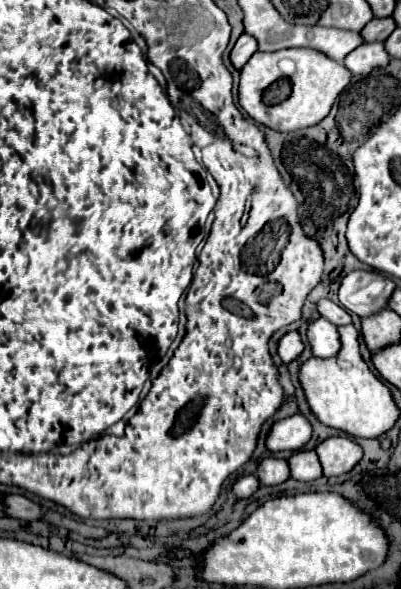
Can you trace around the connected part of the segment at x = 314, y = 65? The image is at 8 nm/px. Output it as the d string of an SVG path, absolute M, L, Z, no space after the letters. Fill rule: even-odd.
M291 48L281 52L255 52L251 60L241 68L239 82L239 106L257 124L263 124L277 132L293 132L319 124L327 114L341 90L351 82L349 70L325 54L311 48ZM291 58L297 64L293 76L281 76L277 62Z

